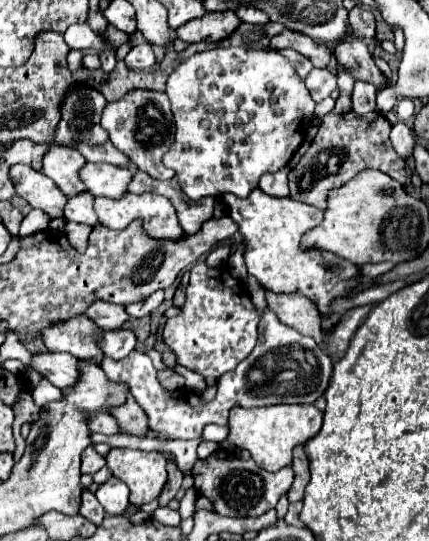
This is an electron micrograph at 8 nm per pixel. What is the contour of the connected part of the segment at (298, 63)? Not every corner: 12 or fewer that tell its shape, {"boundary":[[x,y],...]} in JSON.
{"boundary":[[282,49],[284,57],[292,59],[296,73],[302,79],[314,69],[304,55],[294,49]]}

